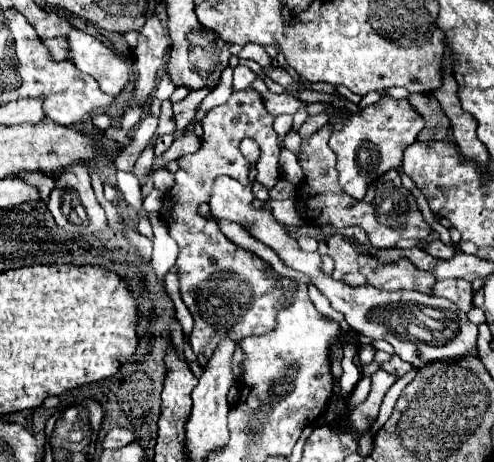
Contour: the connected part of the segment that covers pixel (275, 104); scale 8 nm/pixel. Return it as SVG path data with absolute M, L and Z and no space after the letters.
M256 79L256 81L252 83L252 89L260 93L260 97L262 97L262 101L264 101L264 107L266 107L266 111L268 111L270 115L280 115L280 113L290 113L290 115L294 115L296 109L300 107L300 101L298 101L298 99L294 99L294 97L290 97L290 95L286 95L286 93L284 93L284 95L272 93L262 79Z

